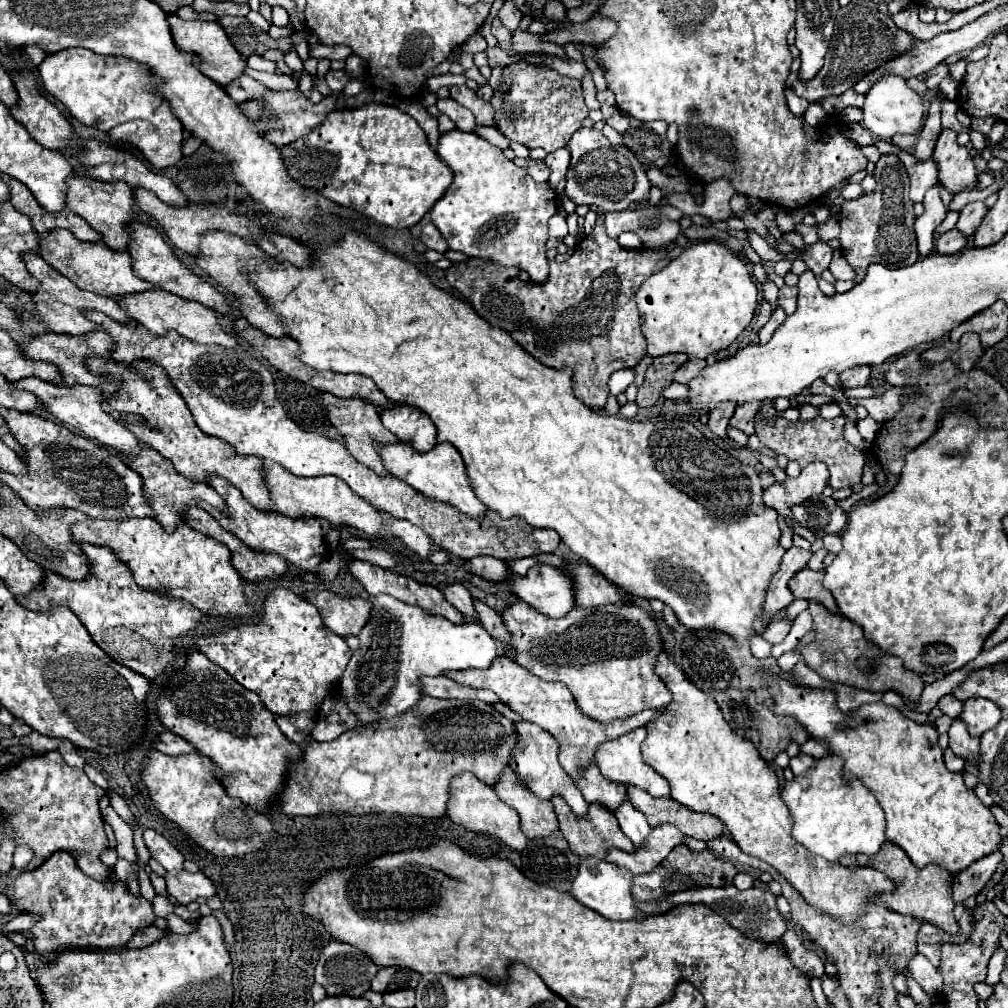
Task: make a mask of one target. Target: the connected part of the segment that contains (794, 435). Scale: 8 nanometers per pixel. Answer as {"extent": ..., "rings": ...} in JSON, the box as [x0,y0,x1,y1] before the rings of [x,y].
{"extent":[756,401,864,489],"rings":[[[770,401],[762,403],[760,413],[756,415],[756,435],[758,439],[770,447],[776,453],[786,455],[788,459],[794,459],[800,463],[800,467],[808,465],[808,461],[822,461],[828,465],[830,469],[830,479],[828,485],[834,489],[842,489],[842,487],[852,487],[854,483],[860,481],[862,477],[862,467],[864,467],[864,453],[856,447],[852,447],[844,437],[842,437],[842,429],[844,429],[844,417],[826,421],[822,417],[816,417],[814,421],[802,423],[802,421],[786,421],[786,419],[774,419],[770,425],[764,423],[764,419],[774,417],[776,409],[772,407]]]}

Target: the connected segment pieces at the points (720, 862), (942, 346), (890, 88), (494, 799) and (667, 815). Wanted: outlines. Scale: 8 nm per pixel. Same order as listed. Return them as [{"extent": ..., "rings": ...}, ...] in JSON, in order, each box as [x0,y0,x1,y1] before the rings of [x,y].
[{"extent":[664,845,738,887],"rings":[[[678,845],[664,859],[664,865],[672,869],[680,869],[680,873],[692,873],[692,879],[700,887],[726,887],[732,885],[738,869],[732,861],[718,857],[712,849],[692,851],[686,845]]]},{"extent":[922,333,984,371],"rings":[[[964,333],[960,341],[942,341],[922,353],[924,361],[928,363],[940,363],[944,359],[952,359],[962,371],[970,371],[978,359],[984,355],[984,347],[980,343],[980,337],[976,333]]]},{"extent":[862,75,924,141],"rings":[[[888,75],[888,77],[880,77],[880,81],[876,81],[876,85],[872,85],[872,89],[866,95],[866,103],[862,107],[864,111],[864,127],[876,135],[878,139],[890,141],[892,135],[896,133],[918,133],[922,123],[924,123],[924,103],[922,97],[910,89],[906,85],[906,81],[898,75]]]},{"extent":[446,773,528,851],"rings":[[[464,773],[464,775],[458,775],[458,777],[452,779],[452,797],[448,801],[448,813],[446,815],[456,825],[462,825],[462,827],[466,827],[470,831],[496,835],[498,839],[502,839],[514,851],[524,851],[526,849],[528,839],[522,833],[522,829],[520,829],[518,813],[512,811],[508,805],[504,805],[492,787],[484,785],[482,781],[478,781],[470,773]]]},{"extent":[628,787,724,839],"rings":[[[628,787],[628,801],[646,815],[650,827],[658,827],[664,823],[676,825],[686,837],[694,839],[716,839],[724,835],[724,823],[718,817],[710,817],[708,813],[696,813],[688,807],[680,805],[674,799],[656,799],[642,789]]]}]

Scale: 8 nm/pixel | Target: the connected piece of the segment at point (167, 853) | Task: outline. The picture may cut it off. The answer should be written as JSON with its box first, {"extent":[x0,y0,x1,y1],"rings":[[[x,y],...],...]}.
{"extent":[144,829,184,873],"rings":[[[144,829],[144,843],[150,851],[150,855],[170,873],[178,873],[182,871],[182,863],[184,863],[184,855],[168,841],[164,839],[158,831],[154,829]]]}

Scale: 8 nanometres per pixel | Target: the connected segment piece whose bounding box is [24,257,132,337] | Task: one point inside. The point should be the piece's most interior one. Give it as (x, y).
(61, 304)

